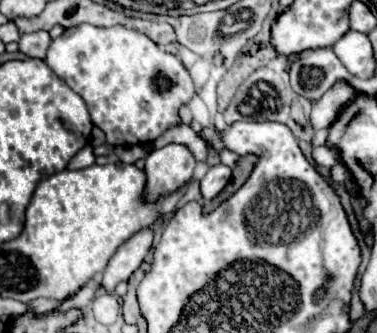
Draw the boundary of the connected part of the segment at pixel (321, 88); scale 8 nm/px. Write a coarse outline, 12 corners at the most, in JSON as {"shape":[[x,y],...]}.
{"shape":[[328,48],[306,50],[290,66],[292,90],[320,100],[350,74]]}

